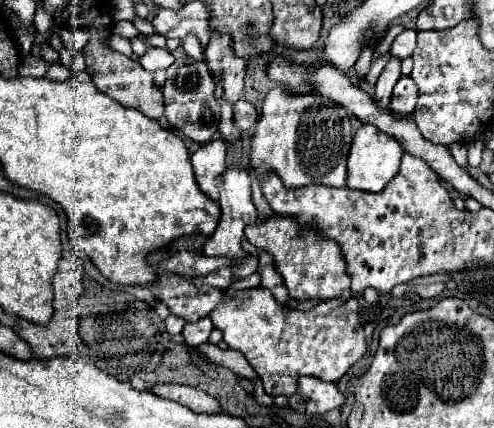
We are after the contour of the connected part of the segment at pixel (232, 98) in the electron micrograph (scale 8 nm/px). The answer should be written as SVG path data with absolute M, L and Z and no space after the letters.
M212 35L206 51L206 65L210 75L222 81L224 99L234 105L244 95L244 69L246 63L230 51L230 37L226 35Z

